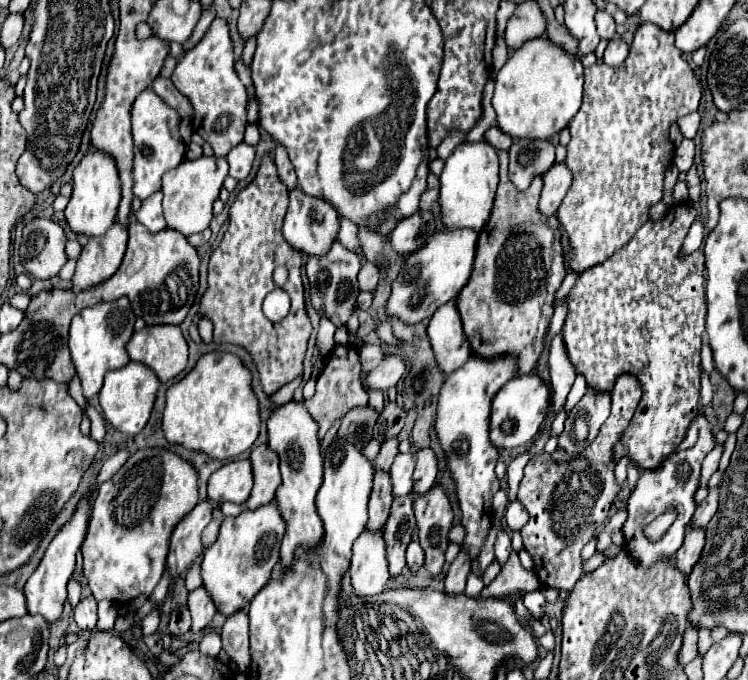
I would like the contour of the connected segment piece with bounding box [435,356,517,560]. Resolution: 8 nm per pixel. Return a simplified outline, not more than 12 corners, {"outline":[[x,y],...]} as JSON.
{"outline":[[471,356],[445,378],[435,432],[479,558],[493,518],[491,400],[515,358]]}

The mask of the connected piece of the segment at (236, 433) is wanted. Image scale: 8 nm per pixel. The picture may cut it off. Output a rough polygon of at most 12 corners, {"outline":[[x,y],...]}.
{"outline":[[205,354],[167,390],[161,428],[219,460],[257,440],[251,374]]}

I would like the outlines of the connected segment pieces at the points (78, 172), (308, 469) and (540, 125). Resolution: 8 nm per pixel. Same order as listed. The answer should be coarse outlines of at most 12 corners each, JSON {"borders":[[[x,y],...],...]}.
{"borders":[[[89,150],[65,208],[79,236],[103,236],[121,200],[117,166]],[[303,402],[275,408],[269,442],[281,458],[275,494],[285,520],[281,564],[323,536],[317,422]],[[545,36],[495,76],[497,126],[547,140],[581,108],[583,66]]]}

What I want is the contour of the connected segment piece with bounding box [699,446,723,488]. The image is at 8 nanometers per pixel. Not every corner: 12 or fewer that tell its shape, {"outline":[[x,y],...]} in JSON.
{"outline":[[715,446],[703,460],[699,488],[717,472],[723,446]]}

